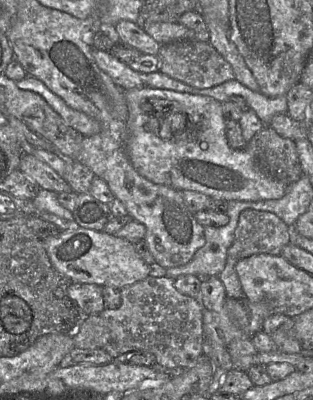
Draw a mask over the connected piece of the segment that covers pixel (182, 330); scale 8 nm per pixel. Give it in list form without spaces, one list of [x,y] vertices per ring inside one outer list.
[[[152,277],[122,288],[121,304],[116,309],[105,308],[99,315],[109,329],[111,341],[146,351],[156,358],[156,365],[164,371],[180,371],[190,367],[205,355],[202,305],[194,298],[180,293],[168,277]]]

